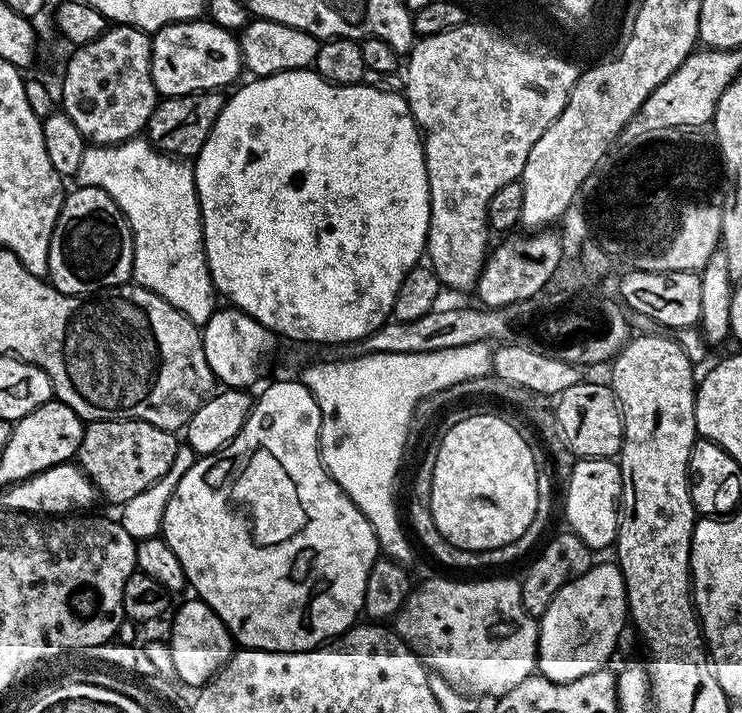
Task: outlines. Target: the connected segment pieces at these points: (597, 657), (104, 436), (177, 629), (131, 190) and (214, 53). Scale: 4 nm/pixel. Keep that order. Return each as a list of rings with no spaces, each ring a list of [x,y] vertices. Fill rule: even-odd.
[[[596,562],[586,574],[572,577],[558,594],[554,594],[554,602],[550,602],[543,616],[539,617],[536,654],[539,675],[566,684],[605,667],[620,640],[627,616],[624,575],[615,563]]]
[[[94,420],[85,427],[74,460],[103,499],[105,496],[115,506],[122,506],[142,494],[146,486],[154,486],[170,470],[174,454],[182,447],[176,438],[176,432],[167,432],[141,420]]]
[[[191,598],[176,612],[172,620],[172,637],[167,637],[170,655],[174,658],[174,670],[179,683],[189,684],[192,690],[208,683],[234,651],[234,641],[227,626],[218,618],[210,605],[199,598]]]
[[[133,138],[123,140],[120,144],[97,144],[95,146],[85,147],[84,153],[82,154],[82,163],[78,165],[74,180],[82,188],[94,186],[95,188],[106,190],[106,194],[110,194],[110,198],[114,198],[114,202],[122,210],[122,214],[126,219],[128,219],[128,225],[132,231],[132,249],[134,250],[132,280],[139,284],[140,287],[150,290],[154,294],[158,294],[166,302],[170,302],[170,306],[182,310],[182,314],[186,314],[186,318],[190,318],[190,322],[194,322],[198,326],[203,326],[212,317],[213,312],[218,307],[218,293],[212,284],[212,275],[208,269],[206,254],[204,253],[204,231],[202,230],[202,222],[200,221],[200,199],[196,193],[195,167],[187,159],[167,156],[166,153],[160,152],[156,148],[156,145],[151,144],[147,138]]]
[[[208,18],[167,24],[151,33],[151,37],[150,74],[161,97],[224,90],[227,84],[235,85],[241,79],[244,59],[239,39]]]

